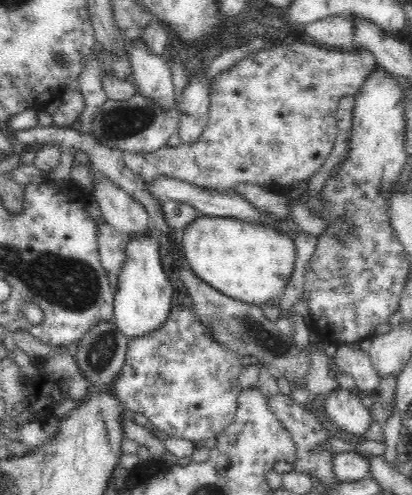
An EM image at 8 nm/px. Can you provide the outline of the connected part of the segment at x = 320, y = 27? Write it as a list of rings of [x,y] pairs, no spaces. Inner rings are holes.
[[[327,17],[305,25],[305,33],[313,41],[330,49],[351,50],[355,48],[353,19]]]

